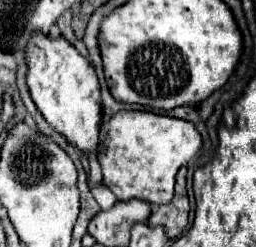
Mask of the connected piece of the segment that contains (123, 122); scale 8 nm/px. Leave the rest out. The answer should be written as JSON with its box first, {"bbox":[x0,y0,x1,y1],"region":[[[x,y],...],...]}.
{"bbox":[97,110,201,204],"region":[[[121,110],[101,128],[107,130],[99,140],[97,158],[103,170],[103,184],[117,200],[139,198],[149,204],[167,204],[173,200],[177,170],[189,162],[201,148],[201,134],[187,120],[161,116],[153,112]]]}

